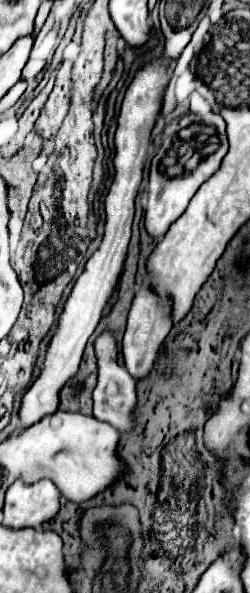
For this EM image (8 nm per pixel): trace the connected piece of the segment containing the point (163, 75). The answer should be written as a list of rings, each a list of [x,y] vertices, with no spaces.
[[[160,20],[160,22],[162,22],[162,34],[166,38],[164,56],[156,62],[146,64],[136,74],[136,78],[132,80],[132,84],[126,92],[126,98],[122,102],[122,112],[118,118],[118,130],[116,130],[116,140],[114,140],[114,144],[116,144],[116,158],[114,158],[116,176],[114,176],[114,182],[106,196],[106,226],[104,226],[102,244],[98,246],[94,256],[86,262],[84,274],[80,274],[80,278],[74,284],[74,290],[72,290],[72,294],[64,306],[62,318],[60,318],[60,328],[58,328],[56,336],[52,338],[46,354],[42,354],[42,362],[44,362],[42,374],[26,390],[26,394],[22,398],[20,424],[18,424],[16,432],[36,424],[44,416],[58,410],[58,402],[60,402],[58,392],[64,386],[64,382],[78,372],[78,364],[80,364],[84,346],[86,346],[90,334],[94,332],[94,328],[98,326],[98,322],[102,318],[102,310],[104,310],[104,306],[116,286],[116,280],[122,272],[122,264],[126,260],[126,250],[128,250],[128,242],[130,242],[130,226],[132,226],[132,218],[134,218],[134,198],[140,188],[144,160],[146,160],[148,148],[152,144],[150,132],[152,132],[154,122],[160,112],[160,98],[164,94],[164,88],[168,86],[174,62],[182,54],[184,46],[190,42],[190,38],[192,38],[190,32],[196,30],[194,24],[190,24],[190,28],[174,30],[174,28],[170,28],[170,24],[166,24],[166,20]]]

